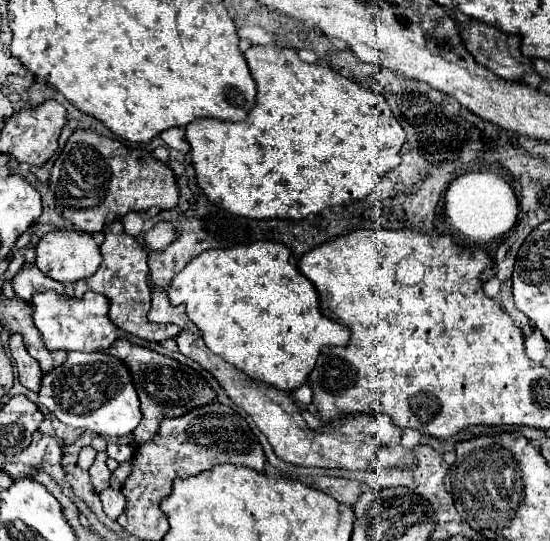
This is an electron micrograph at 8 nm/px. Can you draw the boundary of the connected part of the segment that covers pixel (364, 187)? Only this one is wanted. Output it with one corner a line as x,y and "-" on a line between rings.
251,46
245,52
245,60
247,66
251,70
251,76
257,84
257,104
255,108
249,112
247,120
243,122
223,122
223,120
195,120
191,124
185,126
185,138
191,146
191,160
193,160
193,168
195,168
195,176
199,186
203,188
203,192
207,194
207,198
217,204
221,210
227,210
235,216
243,216
243,218
255,218
255,220
269,220
269,218
281,218
281,220
303,220
309,214
319,214
323,208
331,208
337,204
347,204
353,200
363,200
367,194
371,194
379,182
379,178
383,174
387,174
389,170
397,168
401,158
399,158
399,150
405,142
405,132
401,128
401,124
397,122
397,118
393,116
389,104
385,102
385,98
373,90
367,90
363,86
357,86
353,80
333,72
329,66
321,66
321,64
305,64
299,60
297,52
293,48
277,48
277,46

